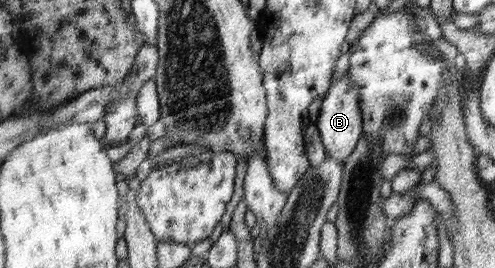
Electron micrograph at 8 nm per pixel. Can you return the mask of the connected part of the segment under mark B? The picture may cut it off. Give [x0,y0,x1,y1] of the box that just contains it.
[315,72,364,162]

